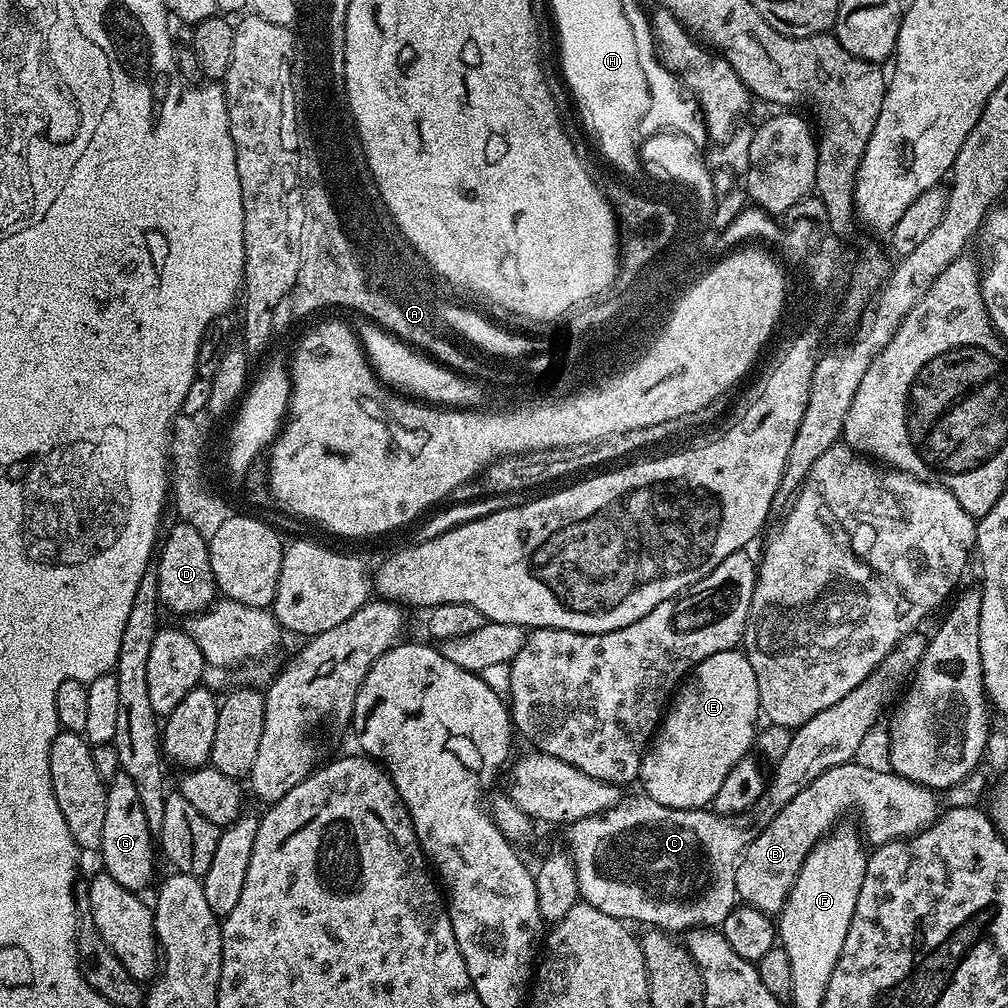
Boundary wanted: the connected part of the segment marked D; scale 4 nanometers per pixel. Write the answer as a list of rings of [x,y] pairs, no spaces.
[[[181,522],[174,524],[168,537],[167,532],[163,537],[154,571],[158,578],[161,605],[167,611],[169,608],[170,611],[177,612],[181,618],[187,618],[211,608],[217,599],[218,589],[214,582],[214,570],[210,570],[207,539],[198,534],[198,530],[194,530],[193,526]]]

